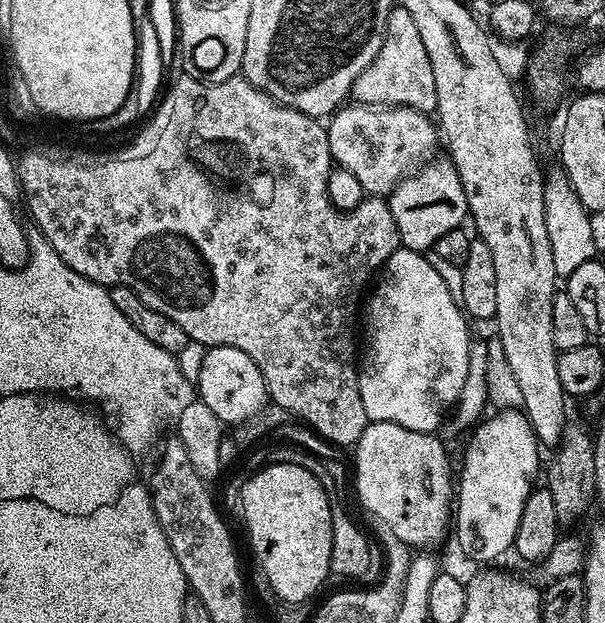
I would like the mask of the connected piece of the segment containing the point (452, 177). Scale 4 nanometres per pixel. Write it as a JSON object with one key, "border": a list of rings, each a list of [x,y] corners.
{"border":[[[434,157],[421,164],[401,180],[401,184],[387,197],[391,217],[395,217],[395,229],[401,238],[400,246],[428,252],[451,229],[462,226],[469,214],[467,197],[463,193],[463,181],[448,157]]]}

